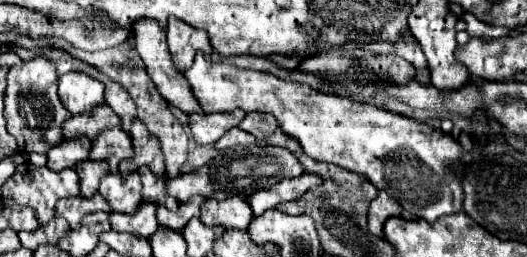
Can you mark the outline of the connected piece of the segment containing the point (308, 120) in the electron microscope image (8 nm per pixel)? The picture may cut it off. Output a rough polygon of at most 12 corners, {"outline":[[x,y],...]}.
{"outline":[[267,72],[185,78],[205,112],[273,114],[307,156],[435,222],[461,212],[461,144]]}

